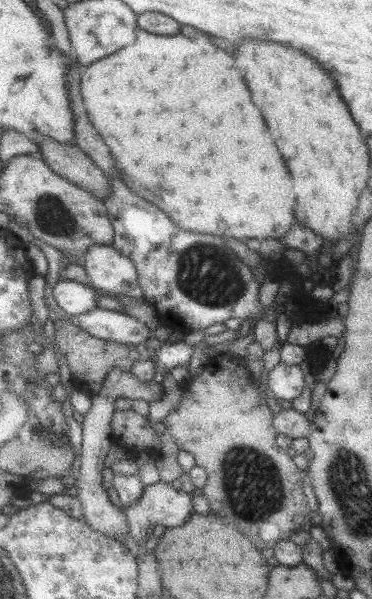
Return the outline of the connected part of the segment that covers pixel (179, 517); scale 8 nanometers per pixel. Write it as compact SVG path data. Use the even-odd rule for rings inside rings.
M157 481L143 486L140 497L122 508L128 534L138 544L145 546L147 528L159 524L174 527L183 524L192 510L191 494L176 490L170 484Z

